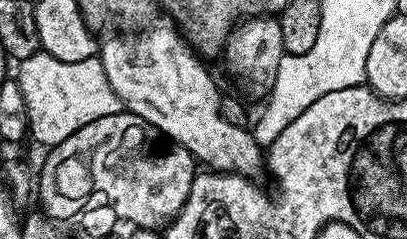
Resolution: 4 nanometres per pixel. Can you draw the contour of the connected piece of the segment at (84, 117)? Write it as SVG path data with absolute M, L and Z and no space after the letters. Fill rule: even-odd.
M38 49L32 56L17 64L16 80L26 101L28 130L45 148L61 145L82 127L95 119L125 112L124 104L106 79L100 57L66 63L46 51Z

